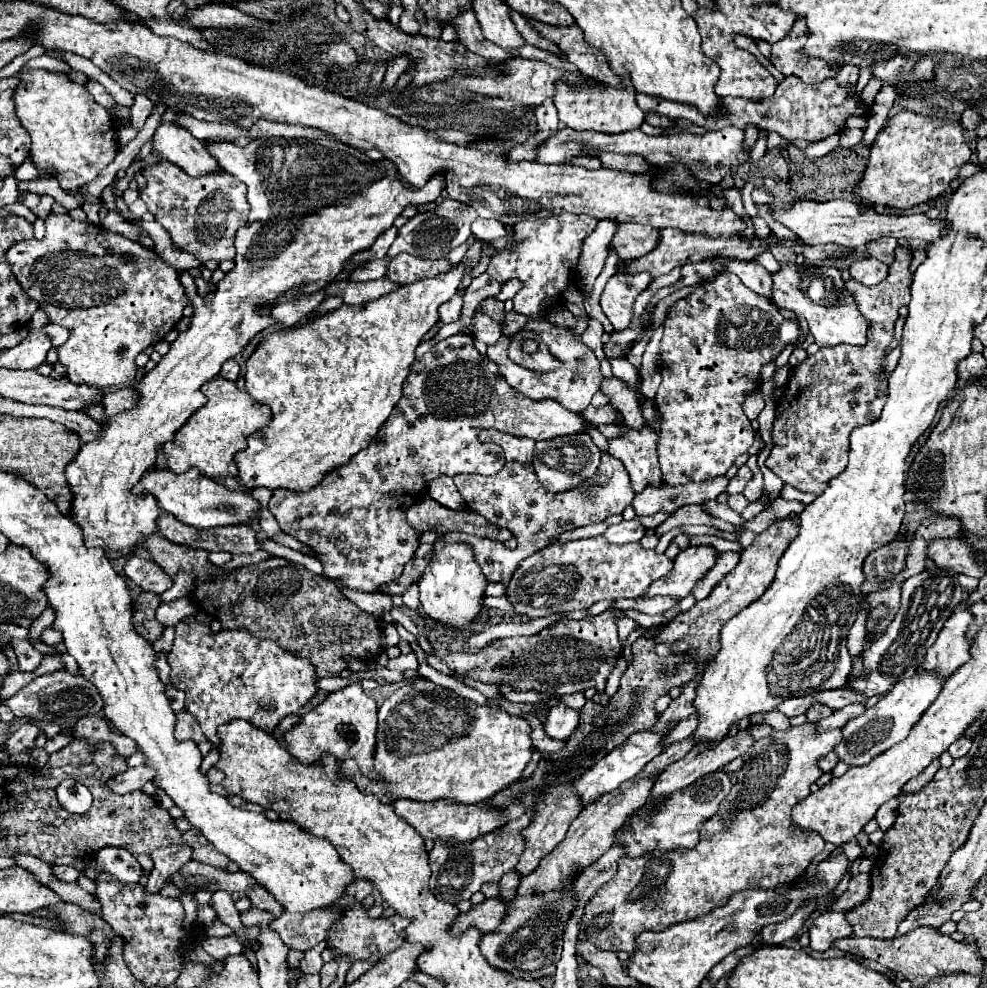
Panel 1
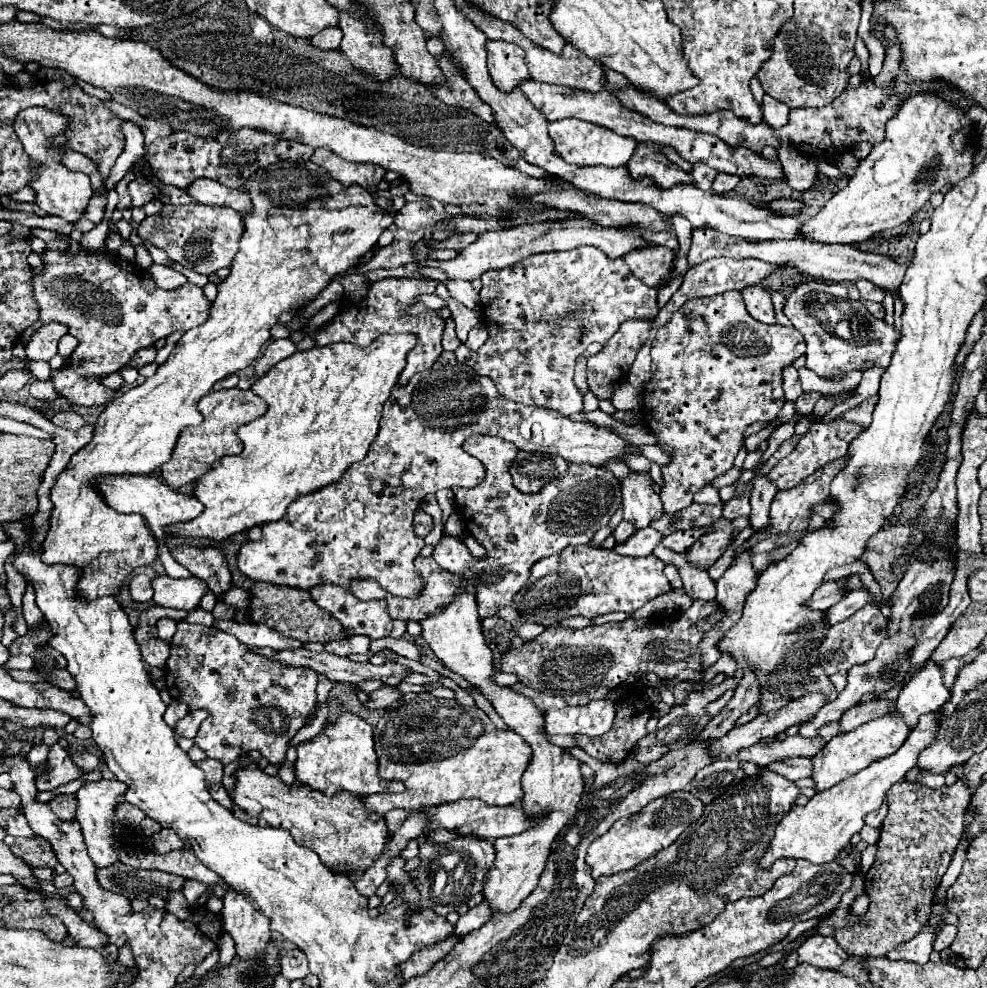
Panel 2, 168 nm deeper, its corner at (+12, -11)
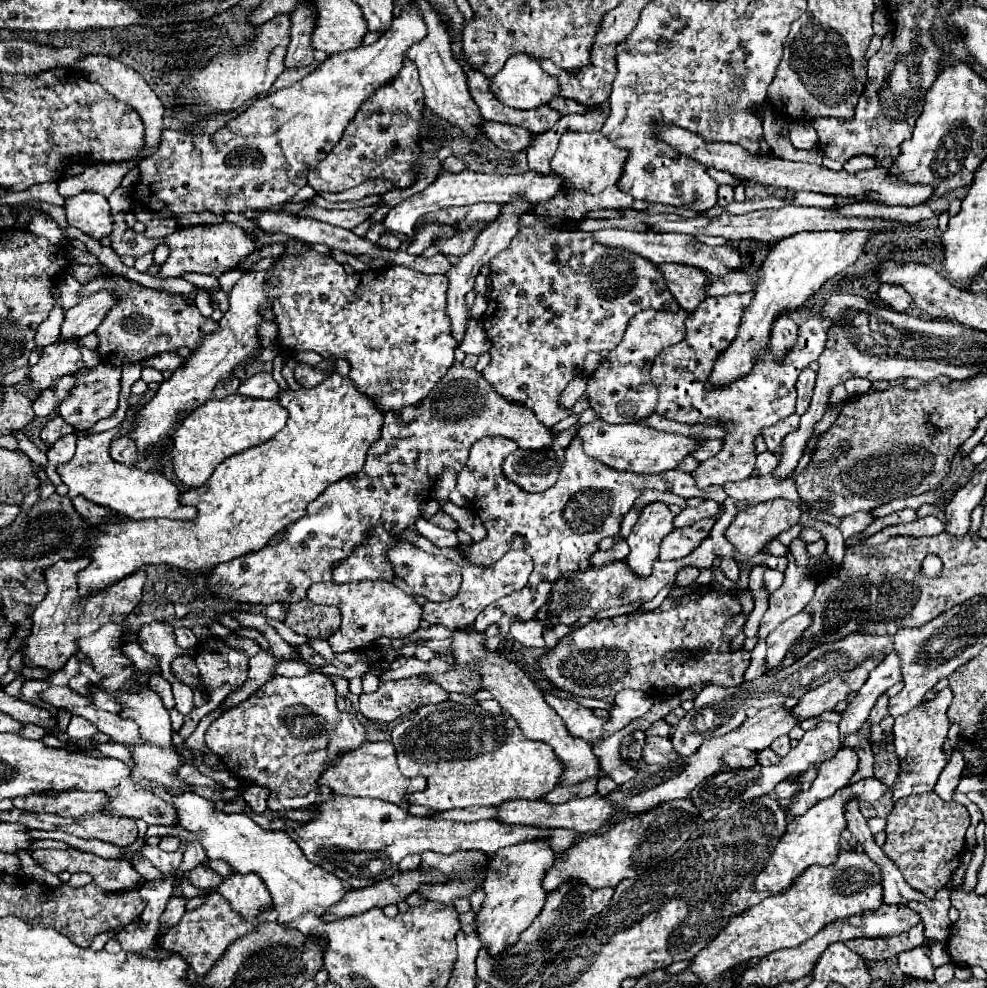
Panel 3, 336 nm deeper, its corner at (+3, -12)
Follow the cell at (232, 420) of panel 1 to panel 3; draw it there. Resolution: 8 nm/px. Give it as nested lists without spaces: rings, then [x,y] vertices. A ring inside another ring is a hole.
[[[228,395],[224,399],[210,399],[194,409],[174,433],[172,463],[176,477],[188,487],[200,487],[210,479],[216,465],[226,457],[240,453],[248,447],[272,439],[288,419],[288,411],[276,399],[252,399],[242,395]]]

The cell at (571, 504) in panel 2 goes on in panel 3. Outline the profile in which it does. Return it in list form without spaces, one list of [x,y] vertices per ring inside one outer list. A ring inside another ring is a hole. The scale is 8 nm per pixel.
[[[484,437],[484,439],[476,441],[472,445],[472,449],[470,449],[470,457],[468,457],[466,469],[458,473],[458,483],[456,483],[456,489],[462,493],[462,497],[468,501],[468,505],[472,505],[470,507],[472,513],[482,519],[482,523],[484,523],[484,527],[488,531],[488,537],[484,541],[474,543],[464,553],[466,561],[470,561],[470,564],[487,567],[490,566],[490,563],[496,563],[498,559],[502,559],[502,555],[506,555],[510,549],[522,549],[522,551],[530,553],[532,559],[534,559],[534,573],[530,575],[530,583],[522,591],[516,591],[514,595],[498,599],[498,603],[494,603],[490,607],[492,611],[482,611],[482,615],[478,615],[478,619],[474,621],[474,629],[482,631],[482,633],[490,625],[498,625],[500,633],[508,635],[512,623],[534,619],[538,609],[548,601],[548,593],[552,589],[552,583],[562,579],[566,573],[578,571],[580,563],[584,559],[590,559],[590,555],[594,555],[598,551],[596,543],[602,537],[616,537],[620,533],[620,525],[622,525],[624,515],[632,509],[636,499],[642,495],[642,491],[658,489],[658,491],[670,491],[670,493],[676,493],[676,495],[682,495],[682,497],[708,497],[708,499],[713,499],[716,503],[724,503],[724,499],[726,499],[724,487],[698,489],[696,483],[694,483],[694,477],[690,473],[684,473],[684,471],[678,471],[678,469],[664,471],[662,475],[634,475],[632,471],[616,471],[612,467],[606,467],[604,463],[598,463],[596,459],[590,459],[582,451],[582,441],[578,437],[566,447],[566,455],[564,455],[566,461],[564,461],[564,465],[560,469],[556,485],[552,489],[546,489],[540,495],[530,495],[530,493],[518,489],[514,483],[506,481],[506,477],[502,475],[502,469],[500,469],[502,459],[506,455],[510,455],[510,451],[514,451],[514,449],[518,449],[518,445],[512,439],[506,439],[506,437]],[[568,503],[570,503],[570,507],[586,507],[586,523],[590,523],[590,529],[586,527],[586,533],[578,533],[566,521],[564,511],[566,511]]]

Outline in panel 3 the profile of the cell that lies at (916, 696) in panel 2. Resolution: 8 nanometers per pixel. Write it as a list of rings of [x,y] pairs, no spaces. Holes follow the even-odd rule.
[[[946,687],[938,693],[936,699],[924,701],[920,703],[914,711],[910,711],[908,715],[902,715],[896,719],[894,723],[894,747],[898,753],[898,759],[902,761],[898,779],[892,787],[892,801],[896,803],[900,797],[912,795],[912,793],[924,793],[924,791],[932,791],[938,775],[942,773],[944,765],[946,765],[946,755],[944,755],[944,739],[948,733],[948,717],[946,717],[946,709],[952,703],[952,691]],[[910,761],[914,761],[916,765],[908,765]]]

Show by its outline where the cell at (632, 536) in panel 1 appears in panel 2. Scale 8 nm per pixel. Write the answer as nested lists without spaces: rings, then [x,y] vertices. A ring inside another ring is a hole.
[[[641,528],[641,530],[635,530],[635,534],[629,536],[625,542],[617,544],[613,550],[623,556],[647,556],[661,542],[661,538],[663,538],[661,532],[653,528]]]

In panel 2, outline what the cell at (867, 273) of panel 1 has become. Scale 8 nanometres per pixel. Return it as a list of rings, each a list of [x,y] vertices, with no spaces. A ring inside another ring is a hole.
[[[855,282],[859,294],[863,300],[869,300],[869,302],[881,302],[883,300],[883,290],[879,286],[873,286],[871,282]]]

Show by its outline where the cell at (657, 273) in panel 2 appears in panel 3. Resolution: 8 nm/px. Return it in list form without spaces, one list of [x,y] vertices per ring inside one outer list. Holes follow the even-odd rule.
[[[664,263],[658,265],[660,271],[666,277],[668,289],[674,295],[674,299],[680,303],[680,307],[688,313],[694,313],[698,303],[706,299],[706,273],[688,267],[688,265],[674,265],[674,263]]]

